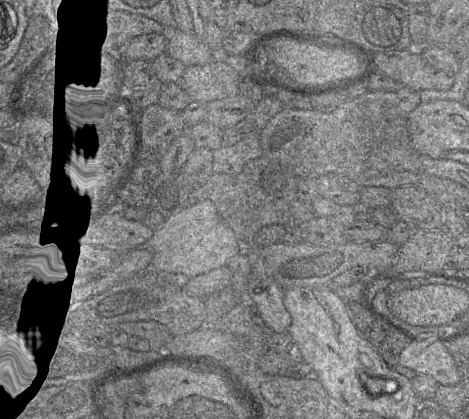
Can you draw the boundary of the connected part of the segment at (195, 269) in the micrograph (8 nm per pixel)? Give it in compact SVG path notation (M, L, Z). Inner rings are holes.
M210 200L189 205L166 218L162 227L155 230L146 247L151 249L153 256L150 269L186 279L227 266L228 260L242 249L234 232L221 220Z

